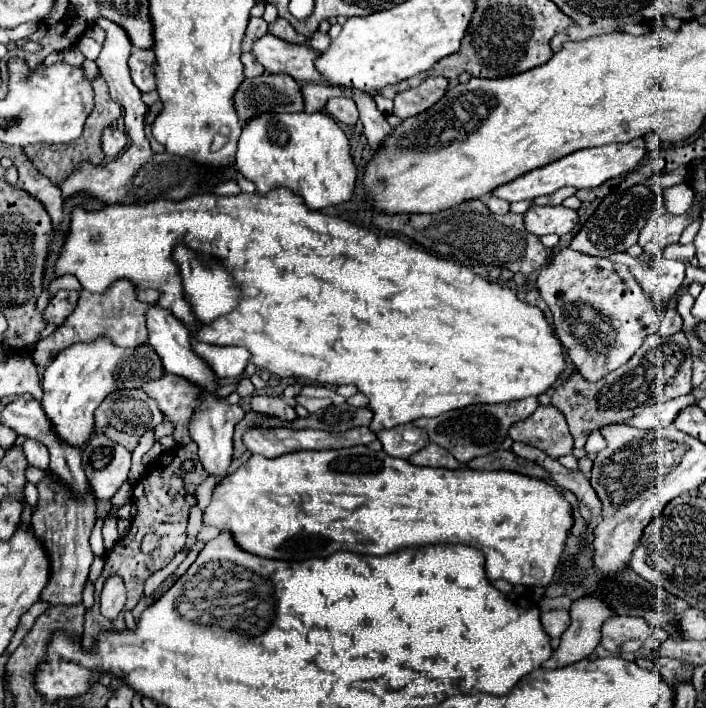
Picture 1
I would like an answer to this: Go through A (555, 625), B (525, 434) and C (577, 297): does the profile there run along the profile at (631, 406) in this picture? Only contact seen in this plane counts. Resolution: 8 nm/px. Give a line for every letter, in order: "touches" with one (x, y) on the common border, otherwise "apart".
A: apart
B: touches (566, 422)
C: touches (618, 367)

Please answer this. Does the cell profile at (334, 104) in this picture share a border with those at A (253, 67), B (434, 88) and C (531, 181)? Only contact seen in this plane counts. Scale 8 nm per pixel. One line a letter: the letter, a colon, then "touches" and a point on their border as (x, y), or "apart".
A: apart
B: apart
C: apart

